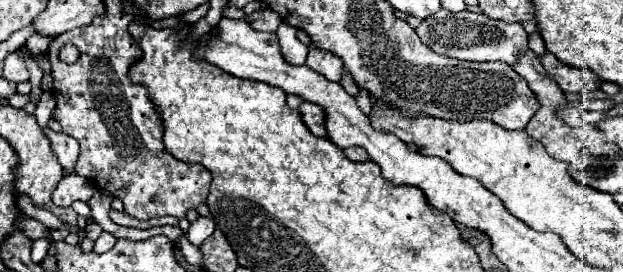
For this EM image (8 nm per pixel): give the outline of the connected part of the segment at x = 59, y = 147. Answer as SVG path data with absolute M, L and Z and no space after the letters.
M44 128L44 134L50 138L52 150L58 156L58 162L60 162L64 174L74 174L74 166L76 166L78 154L80 154L78 142L72 136L68 136L64 132L54 132L50 128Z

